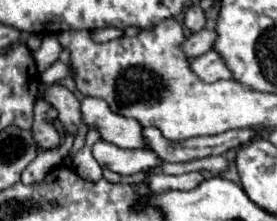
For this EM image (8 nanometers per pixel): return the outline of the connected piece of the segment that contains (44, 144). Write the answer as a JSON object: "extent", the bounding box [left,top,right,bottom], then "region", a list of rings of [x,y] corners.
{"extent":[32,99,60,149],"region":[[[42,99],[36,101],[36,123],[32,125],[32,137],[40,149],[54,149],[60,143],[58,129],[46,121],[46,109],[50,105]]]}

